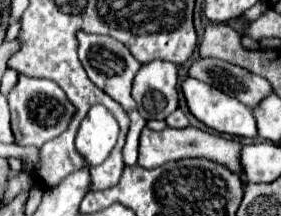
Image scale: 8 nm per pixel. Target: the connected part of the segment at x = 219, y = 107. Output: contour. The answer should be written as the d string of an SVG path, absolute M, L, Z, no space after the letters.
M185 78L181 84L181 90L185 94L187 106L191 110L191 114L203 122L207 128L217 130L221 134L231 134L231 136L243 136L243 138L255 138L257 136L257 126L255 126L255 118L251 114L251 108L247 108L245 104L241 104L237 98L205 84L199 82L195 78Z

